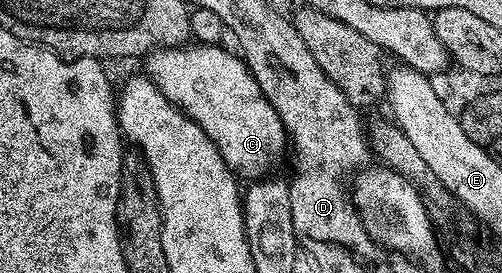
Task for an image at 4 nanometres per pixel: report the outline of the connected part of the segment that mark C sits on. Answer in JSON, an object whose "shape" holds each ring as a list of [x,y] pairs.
{"shape":[[[197,43],[180,47],[158,47],[144,60],[144,74],[160,89],[163,97],[185,112],[211,137],[223,161],[238,176],[256,181],[268,176],[273,162],[287,151],[285,126],[269,98],[249,72],[240,54],[224,51],[224,46]]]}

